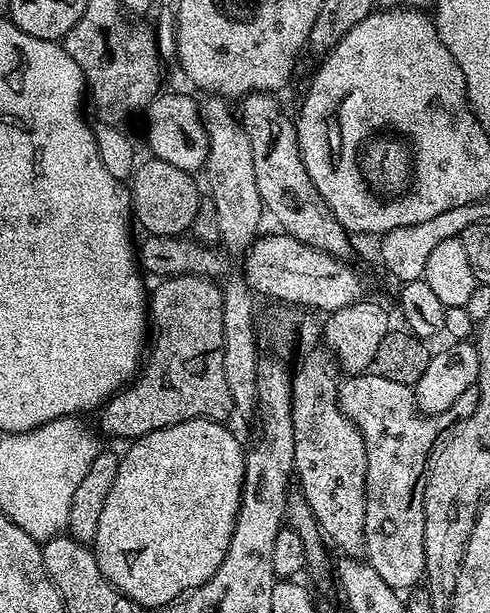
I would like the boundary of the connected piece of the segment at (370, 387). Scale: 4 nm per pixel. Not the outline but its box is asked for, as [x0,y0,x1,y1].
[335,371,457,489]

